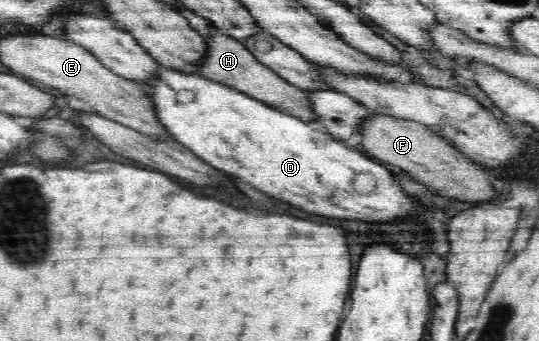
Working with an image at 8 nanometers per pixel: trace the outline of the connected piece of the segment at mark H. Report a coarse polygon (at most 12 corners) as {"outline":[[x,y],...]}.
{"outline":[[204,39],[205,78],[314,122],[306,91],[261,64],[243,42]]}

